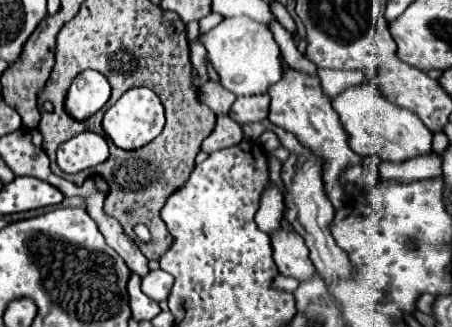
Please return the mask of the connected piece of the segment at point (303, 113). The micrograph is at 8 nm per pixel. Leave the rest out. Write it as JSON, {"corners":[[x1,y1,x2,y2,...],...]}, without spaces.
{"corners":[[288,70,284,72,282,80,268,90,268,94,272,98,268,120,274,126,292,132,300,140,300,144,304,144,308,150,312,150,312,154,316,154,316,158,322,162,322,180,326,196,332,206,340,210,348,204,348,198,344,198,344,194,338,194,338,176,342,170,348,168,348,152,352,152,352,148,348,148,348,134,344,132,330,100,324,96,318,76,306,76,302,72]]}

